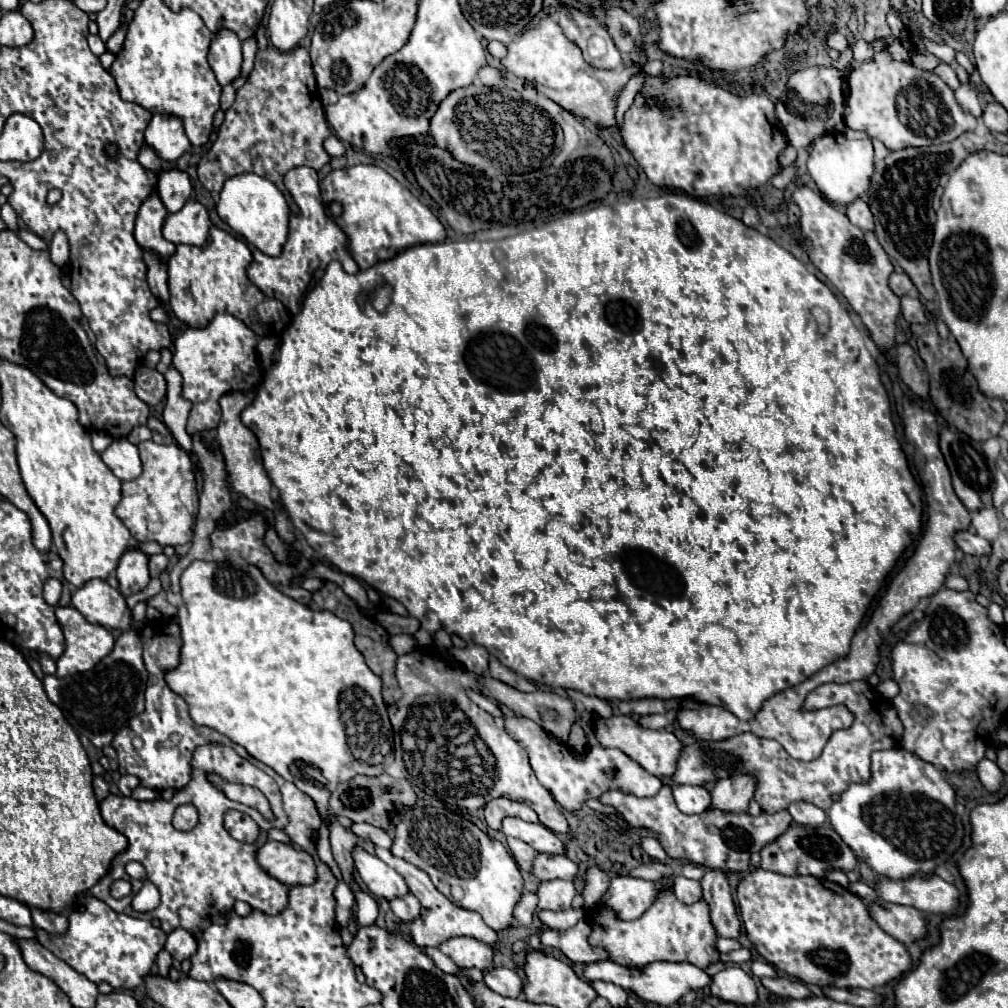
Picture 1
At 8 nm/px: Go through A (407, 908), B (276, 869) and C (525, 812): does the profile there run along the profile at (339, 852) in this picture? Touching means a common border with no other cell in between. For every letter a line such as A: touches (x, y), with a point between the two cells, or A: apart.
A: apart
B: apart
C: apart

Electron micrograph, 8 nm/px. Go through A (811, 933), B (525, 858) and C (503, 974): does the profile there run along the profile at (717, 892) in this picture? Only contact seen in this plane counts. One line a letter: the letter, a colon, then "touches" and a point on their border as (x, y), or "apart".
A: touches (737, 910)
B: apart
C: apart

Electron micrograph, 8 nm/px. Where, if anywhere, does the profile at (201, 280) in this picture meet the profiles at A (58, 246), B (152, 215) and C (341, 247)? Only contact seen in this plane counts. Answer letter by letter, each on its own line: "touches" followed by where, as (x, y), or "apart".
A: apart
B: touches (171, 253)
C: touches (258, 287)

